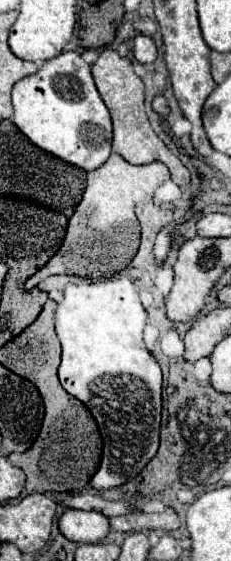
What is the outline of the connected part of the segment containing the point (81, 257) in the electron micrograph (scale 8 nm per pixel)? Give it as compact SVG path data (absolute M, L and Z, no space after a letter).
M112 153L102 167L88 173L84 197L68 221L64 243L56 255L26 281L26 289L36 287L50 275L102 279L128 267L140 245L140 223L134 215L134 207L150 201L156 187L160 187L166 179L170 179L170 171L164 163L154 161L148 165L130 165L124 157Z

